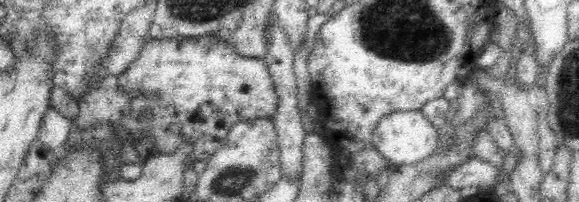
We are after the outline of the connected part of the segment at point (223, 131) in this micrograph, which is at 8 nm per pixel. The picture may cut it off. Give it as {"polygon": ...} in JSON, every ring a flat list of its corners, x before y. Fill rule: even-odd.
{"polygon":[[212,36,155,39,147,38,139,55,116,75,117,91,126,93,128,104,123,109,119,127,129,132,141,133,152,139,155,153,173,155,179,147,190,145,192,150,184,161,192,167,195,161,207,159,223,143,230,127,250,119,271,118,277,107,277,98,266,65,261,58,237,55,226,42],[149,110,149,115,140,121,140,113]]}

